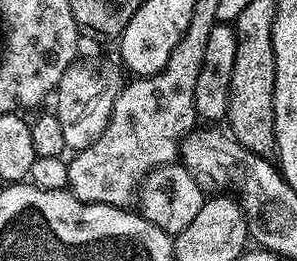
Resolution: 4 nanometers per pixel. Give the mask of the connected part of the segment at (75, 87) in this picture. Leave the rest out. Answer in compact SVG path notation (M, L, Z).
M74 62L69 65L63 78L59 78L55 93L55 114L63 125L63 142L69 150L80 150L97 141L111 118L113 103L117 101L117 95L123 87L123 79L117 73L116 63L105 64L102 68L97 64L81 63Z

